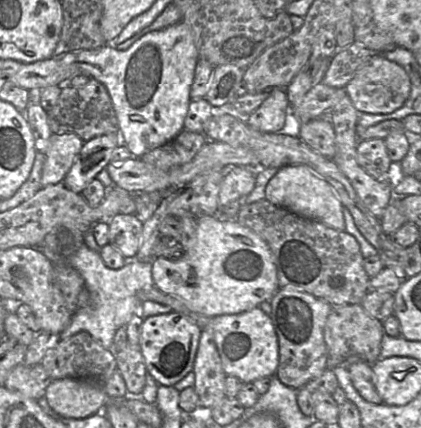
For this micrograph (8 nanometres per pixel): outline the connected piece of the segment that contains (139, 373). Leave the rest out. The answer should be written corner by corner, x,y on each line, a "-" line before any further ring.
139,345
126,346
116,352
117,370
124,379
127,393
131,396
141,396
146,383
146,365

